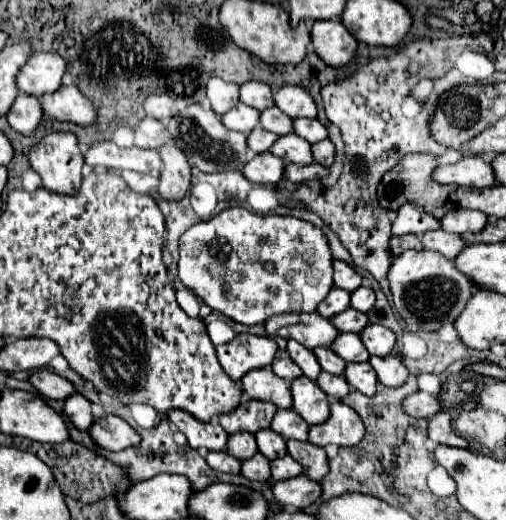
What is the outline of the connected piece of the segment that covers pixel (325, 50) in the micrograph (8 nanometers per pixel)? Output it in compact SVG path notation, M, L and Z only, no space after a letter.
M315 21L311 41L315 53L331 67L345 67L357 51L357 39L341 21Z

